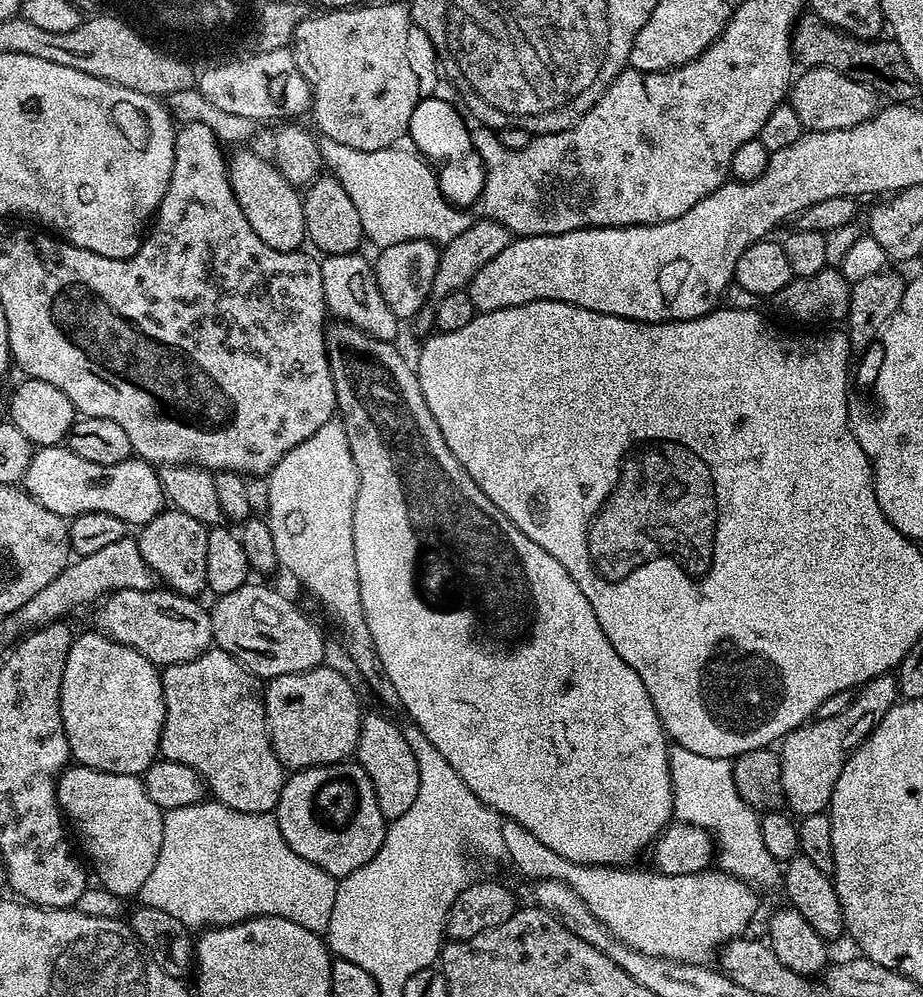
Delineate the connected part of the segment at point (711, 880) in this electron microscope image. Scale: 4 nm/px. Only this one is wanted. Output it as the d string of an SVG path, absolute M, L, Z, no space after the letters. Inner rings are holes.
M510 819L504 820L504 825L502 826L502 842L504 843L504 856L507 857L507 859L512 859L512 864L514 867L517 868L518 871L521 872L524 876L529 876L530 880L532 882L535 882L537 880L556 880L560 884L566 885L570 890L574 890L574 894L578 894L578 898L582 898L582 902L586 902L586 906L590 910L590 914L594 914L594 918L600 923L607 926L607 928L610 930L610 934L614 934L614 938L616 940L620 940L623 942L626 946L630 946L634 950L638 950L642 954L646 954L647 956L657 956L658 958L666 958L667 960L679 960L682 964L703 964L707 965L709 963L711 956L712 959L717 955L718 949L727 944L728 941L737 939L741 935L740 932L743 930L744 927L747 926L748 923L752 920L752 915L756 912L756 895L758 895L757 889L753 887L751 884L745 884L743 880L738 879L736 876L730 876L726 872L722 872L719 870L705 870L703 872L695 872L694 874L682 874L681 876L661 876L657 874L655 871L649 870L649 872L628 872L632 870L625 870L623 867L620 866L597 866L595 864L579 864L578 862L570 862L566 858L562 858L562 854L554 854L554 850L550 850L550 846L545 846L542 842L538 842L538 838L534 838L534 834L530 834L530 830L526 830L526 826L522 826L518 822L514 822Z

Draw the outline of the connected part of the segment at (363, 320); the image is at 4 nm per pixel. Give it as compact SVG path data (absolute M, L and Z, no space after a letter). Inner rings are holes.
M351 252L337 256L324 256L320 260L322 290L324 300L328 303L329 313L337 321L351 324L365 332L367 336L373 336L375 340L395 341L396 335L402 330L401 321L397 320L390 306L386 306L386 300L382 298L382 292L376 285L376 269L370 263L369 257L367 260L360 255Z

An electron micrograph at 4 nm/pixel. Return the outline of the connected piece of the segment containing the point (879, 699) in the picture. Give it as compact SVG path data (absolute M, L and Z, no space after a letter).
M892 674L876 676L855 693L853 704L840 714L813 719L784 737L778 748L782 766L782 790L785 805L797 817L818 814L831 805L834 786L838 782L838 774L842 774L842 766L846 766L852 752L897 702L897 677Z

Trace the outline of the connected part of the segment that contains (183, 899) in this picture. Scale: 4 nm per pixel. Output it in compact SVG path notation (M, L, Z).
M219 802L208 803L169 808L164 812L162 850L158 850L158 862L154 862L154 870L150 870L150 878L146 878L146 886L138 894L139 903L146 908L166 910L166 914L178 918L189 930L227 928L255 916L277 916L311 932L327 933L330 914L334 914L337 877L294 854L286 838L282 838L275 815L239 812Z

